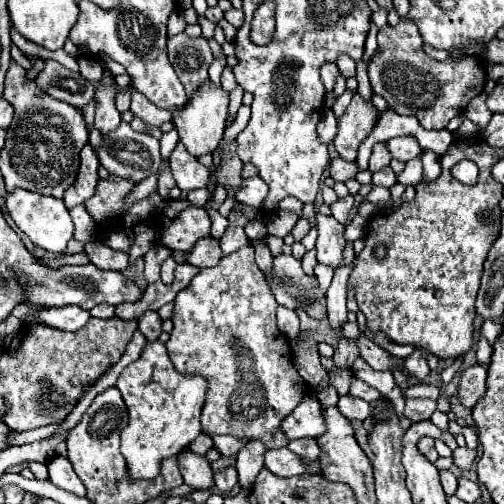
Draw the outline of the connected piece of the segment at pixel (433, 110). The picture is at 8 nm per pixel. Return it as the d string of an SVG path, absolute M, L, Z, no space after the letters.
M403 17L397 25L385 25L377 35L377 51L369 63L371 87L381 95L389 107L399 115L415 115L425 129L445 129L447 123L463 113L473 97L477 97L487 81L483 61L475 55L449 57L447 61L435 61L423 51L417 25Z

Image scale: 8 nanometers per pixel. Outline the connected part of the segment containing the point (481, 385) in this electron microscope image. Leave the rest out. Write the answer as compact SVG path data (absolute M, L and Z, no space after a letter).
M473 365L467 367L461 375L461 383L457 387L457 397L465 409L473 409L473 405L485 395L487 389L487 367Z

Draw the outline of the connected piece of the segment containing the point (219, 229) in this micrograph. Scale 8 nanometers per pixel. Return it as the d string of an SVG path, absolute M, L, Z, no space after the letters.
M209 199L209 203L205 205L205 209L209 211L209 215L211 215L211 237L213 239L221 239L221 235L227 231L227 227L229 227L229 221L227 221L227 217L221 217L217 211L213 211L213 209L209 209L209 205L211 205L211 199Z

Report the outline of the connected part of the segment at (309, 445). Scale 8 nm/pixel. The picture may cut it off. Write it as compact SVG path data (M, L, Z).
M305 437L305 439L295 439L295 441L289 441L287 445L293 453L297 453L303 461L315 461L319 457L319 447L317 447L317 441L311 439L311 437Z

